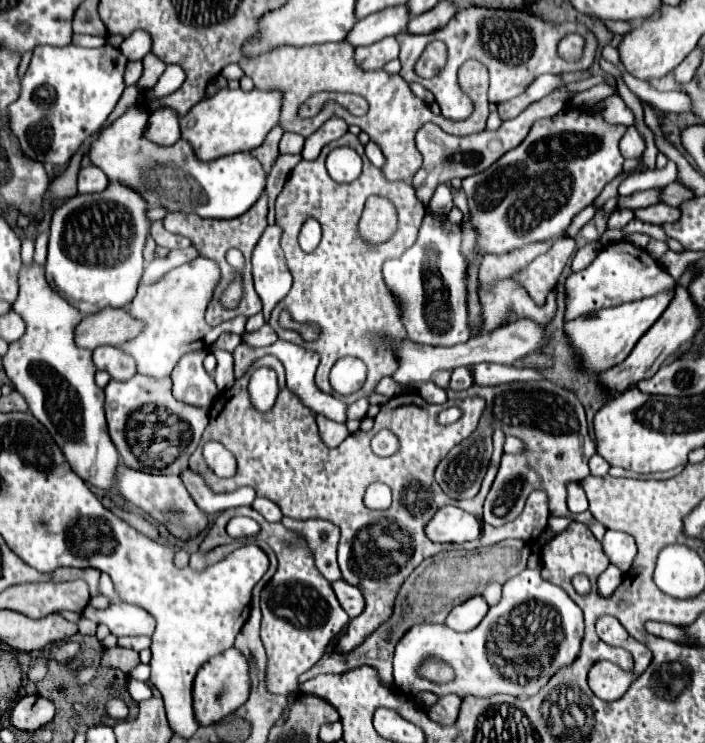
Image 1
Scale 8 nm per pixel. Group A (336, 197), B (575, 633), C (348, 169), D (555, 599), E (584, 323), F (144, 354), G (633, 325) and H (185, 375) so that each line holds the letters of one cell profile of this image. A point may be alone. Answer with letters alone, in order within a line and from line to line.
A
B D
C
E G
F
H

